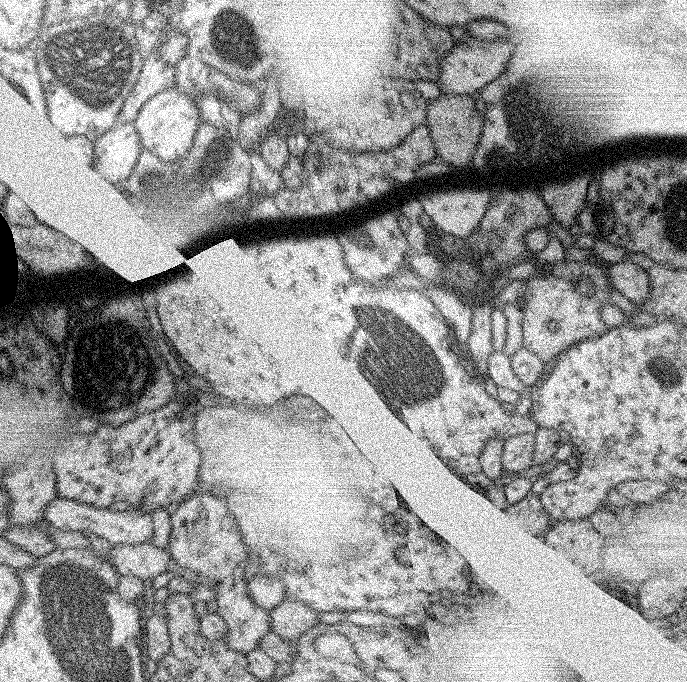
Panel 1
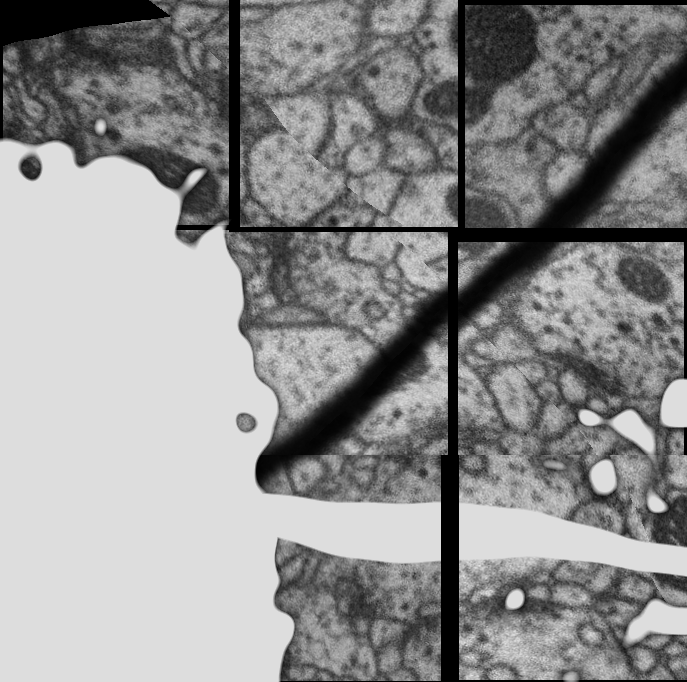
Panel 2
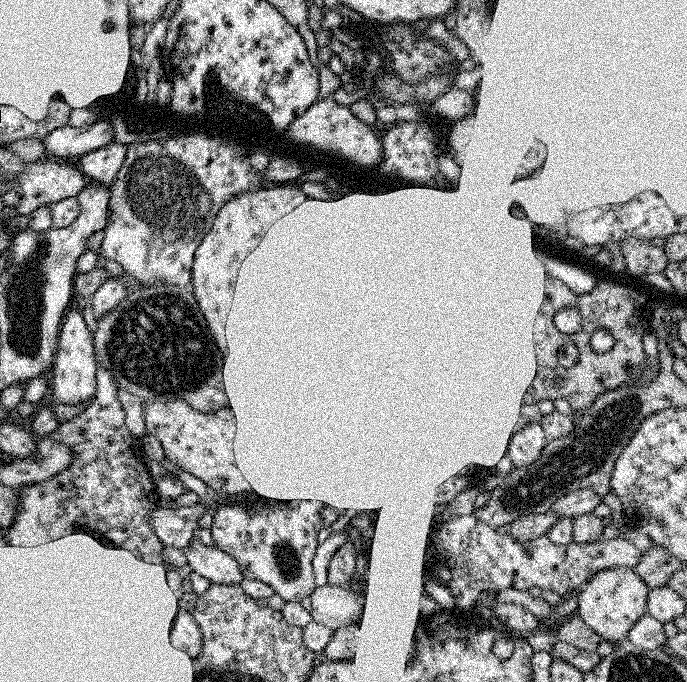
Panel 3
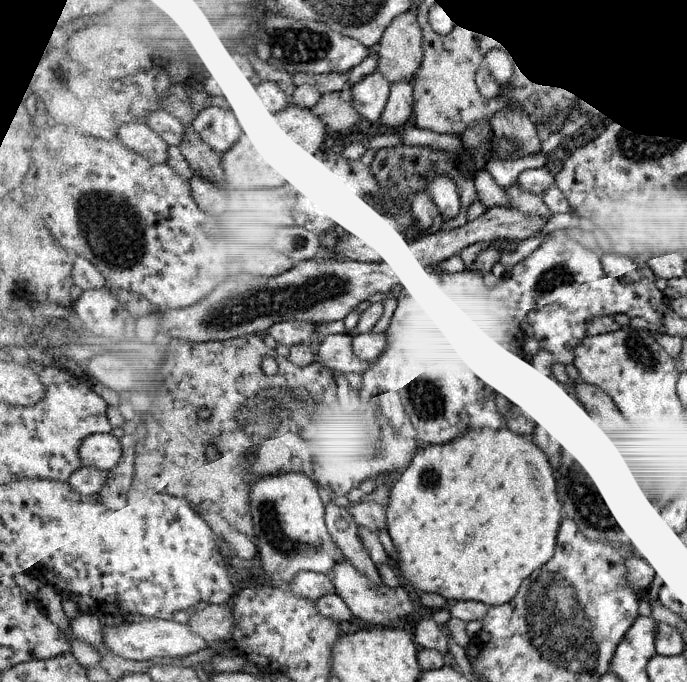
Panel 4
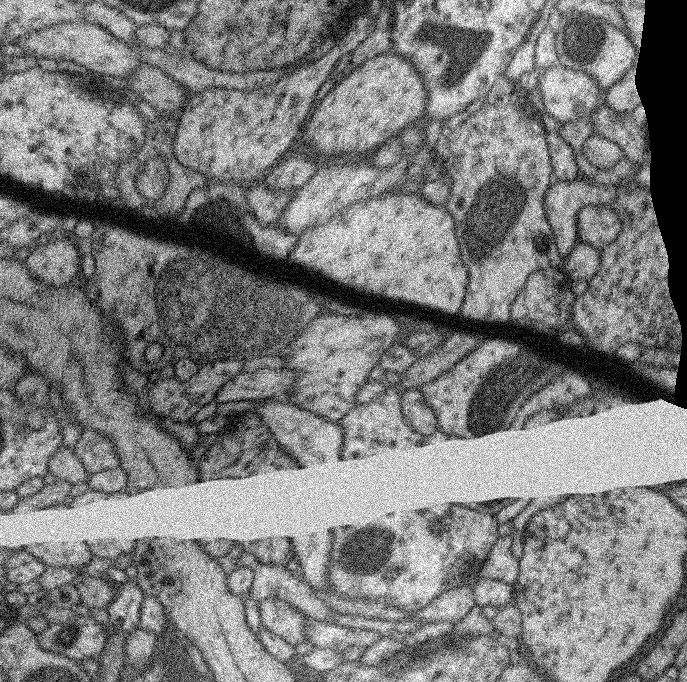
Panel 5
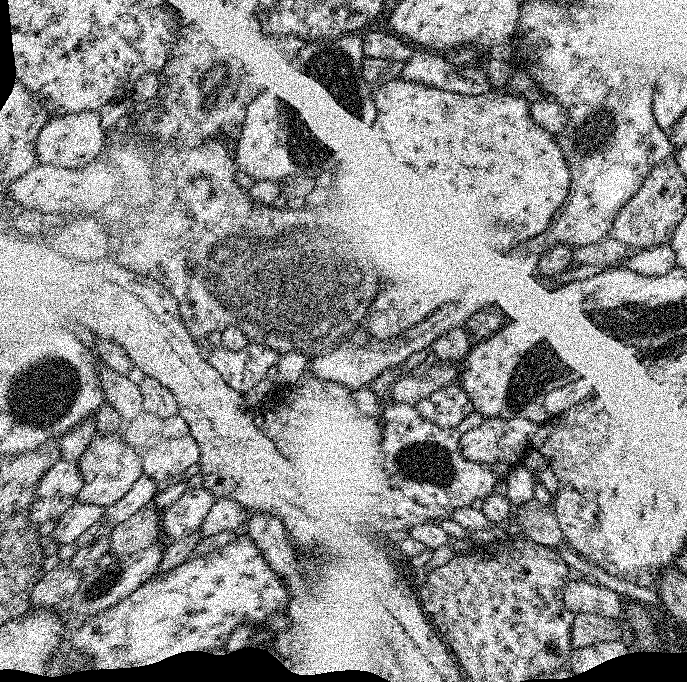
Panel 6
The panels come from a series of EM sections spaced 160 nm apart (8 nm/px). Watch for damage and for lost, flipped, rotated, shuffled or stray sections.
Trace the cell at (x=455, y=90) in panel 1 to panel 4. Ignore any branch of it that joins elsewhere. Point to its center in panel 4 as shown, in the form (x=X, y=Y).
(x=146, y=638)

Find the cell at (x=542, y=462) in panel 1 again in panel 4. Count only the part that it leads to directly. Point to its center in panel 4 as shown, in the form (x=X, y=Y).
(x=356, y=246)

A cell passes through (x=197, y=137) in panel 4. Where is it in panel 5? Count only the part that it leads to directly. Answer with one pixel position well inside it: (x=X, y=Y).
(x=52, y=495)

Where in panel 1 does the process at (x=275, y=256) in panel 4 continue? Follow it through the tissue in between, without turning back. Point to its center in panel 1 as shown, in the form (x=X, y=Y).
(x=517, y=455)

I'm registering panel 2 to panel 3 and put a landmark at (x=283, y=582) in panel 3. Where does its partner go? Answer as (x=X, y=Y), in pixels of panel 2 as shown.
(x=334, y=652)

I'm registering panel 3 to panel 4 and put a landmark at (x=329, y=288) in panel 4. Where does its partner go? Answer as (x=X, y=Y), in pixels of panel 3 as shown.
(x=523, y=486)

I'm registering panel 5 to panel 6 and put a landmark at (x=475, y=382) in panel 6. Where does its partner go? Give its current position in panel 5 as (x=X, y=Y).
(x=440, y=390)

